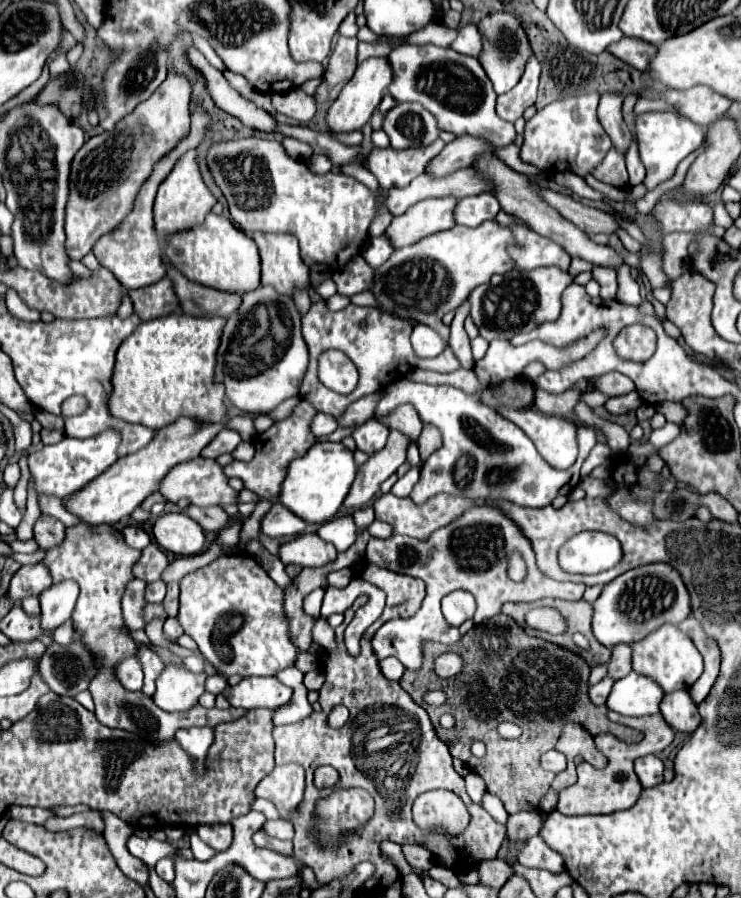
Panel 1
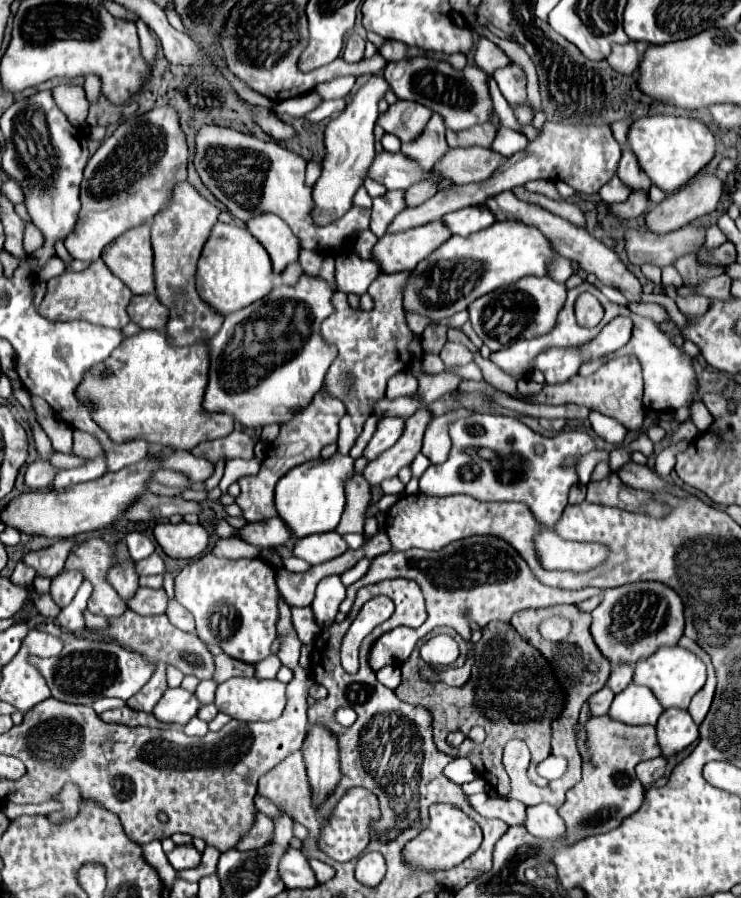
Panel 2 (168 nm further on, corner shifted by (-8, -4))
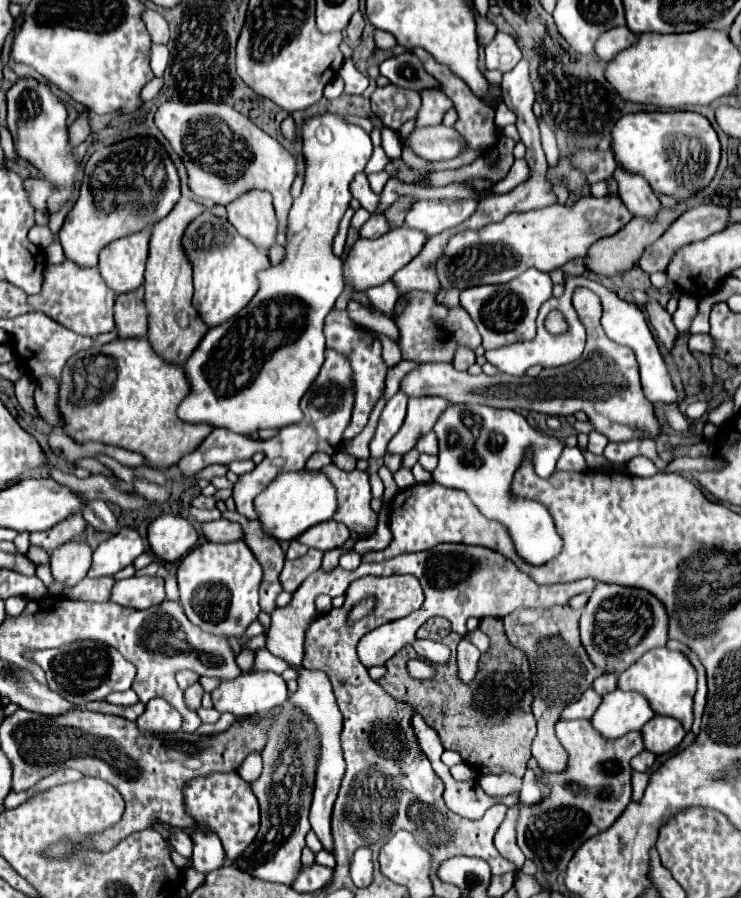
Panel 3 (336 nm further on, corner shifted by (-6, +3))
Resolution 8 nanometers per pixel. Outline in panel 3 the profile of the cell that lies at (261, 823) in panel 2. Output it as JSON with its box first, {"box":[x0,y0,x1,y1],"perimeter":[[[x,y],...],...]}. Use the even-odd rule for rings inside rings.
{"box":[185,772,259,858],"perimeter":[[[237,772],[211,774],[205,780],[193,780],[185,788],[185,804],[187,810],[193,812],[191,816],[195,816],[199,822],[205,822],[221,838],[227,858],[243,854],[259,830],[259,804],[251,784],[245,782]]]}

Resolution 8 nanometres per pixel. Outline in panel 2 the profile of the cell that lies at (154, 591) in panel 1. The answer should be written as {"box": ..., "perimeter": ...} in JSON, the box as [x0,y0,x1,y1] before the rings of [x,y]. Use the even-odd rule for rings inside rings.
{"box":[127,587,167,615],"perimeter":[[[139,587],[137,595],[129,599],[127,607],[139,615],[161,615],[167,607],[167,595],[163,589],[151,589],[151,587]]]}

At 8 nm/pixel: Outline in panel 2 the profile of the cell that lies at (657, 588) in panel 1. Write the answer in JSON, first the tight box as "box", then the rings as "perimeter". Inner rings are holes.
{"box":[591,581,685,665],"perimeter":[[[641,581],[633,585],[623,585],[617,589],[605,589],[603,601],[591,611],[591,635],[601,655],[609,659],[613,665],[637,661],[653,655],[659,647],[673,647],[683,635],[685,617],[683,603],[679,595],[655,581]]]}

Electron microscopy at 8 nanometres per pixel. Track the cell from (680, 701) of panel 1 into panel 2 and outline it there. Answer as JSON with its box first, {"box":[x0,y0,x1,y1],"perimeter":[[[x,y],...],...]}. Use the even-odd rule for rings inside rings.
{"box":[657,709,699,757],"perimeter":[[[667,709],[657,721],[657,741],[661,757],[671,757],[689,747],[699,737],[699,727],[683,709]]]}

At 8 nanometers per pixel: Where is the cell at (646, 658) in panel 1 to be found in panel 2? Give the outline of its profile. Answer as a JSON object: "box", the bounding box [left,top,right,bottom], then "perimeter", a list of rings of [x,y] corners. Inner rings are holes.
{"box":[633,647,705,709],"perimeter":[[[661,647],[657,653],[653,653],[647,659],[641,659],[635,665],[633,683],[645,685],[657,695],[657,699],[663,703],[663,709],[677,707],[687,709],[691,703],[691,697],[705,685],[705,665],[687,649],[683,647]]]}

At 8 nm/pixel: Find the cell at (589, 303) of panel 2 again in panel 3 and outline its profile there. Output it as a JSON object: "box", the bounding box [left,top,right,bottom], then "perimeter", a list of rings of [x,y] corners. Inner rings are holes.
{"box":[401,288,659,442],"perimeter":[[[577,288],[573,292],[573,306],[587,328],[587,346],[579,360],[545,368],[537,378],[529,376],[471,376],[459,372],[453,364],[421,364],[401,380],[401,392],[409,398],[413,396],[441,396],[449,404],[485,404],[491,408],[511,408],[511,410],[535,410],[549,416],[571,416],[583,410],[595,424],[595,430],[605,434],[611,442],[623,442],[633,438],[655,438],[659,432],[659,422],[655,418],[653,404],[643,396],[639,384],[639,364],[631,348],[611,342],[601,328],[601,300],[595,292],[587,288]]]}

